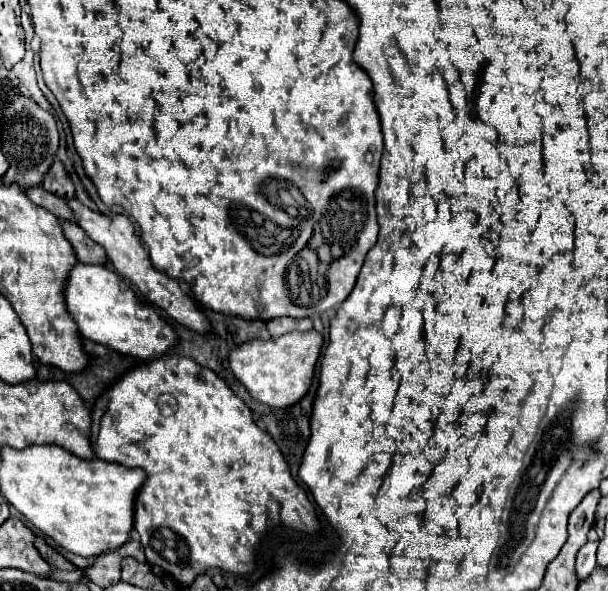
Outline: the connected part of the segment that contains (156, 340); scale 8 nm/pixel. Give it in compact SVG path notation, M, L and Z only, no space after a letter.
M78 262L70 272L64 296L72 318L76 320L82 336L88 340L94 340L120 354L136 356L142 360L164 358L170 350L178 346L178 336L174 328L156 312L148 314L148 318L138 316L138 308L142 306L142 302L138 300L136 292L124 278L120 278L106 266Z

